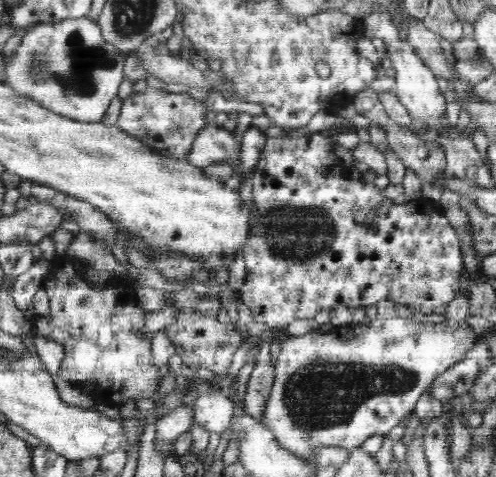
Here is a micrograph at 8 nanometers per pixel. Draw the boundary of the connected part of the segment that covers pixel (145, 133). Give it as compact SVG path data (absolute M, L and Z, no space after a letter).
M146 90L144 94L132 94L123 103L117 125L128 133L140 137L146 145L156 149L166 157L184 158L192 150L198 134L208 126L206 110L200 102L188 94L172 94Z

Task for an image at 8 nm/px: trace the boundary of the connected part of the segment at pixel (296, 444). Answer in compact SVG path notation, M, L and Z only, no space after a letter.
M420 313L415 319L388 317L358 325L338 326L328 330L328 334L318 332L320 328L305 336L284 336L286 342L281 342L276 380L260 422L274 433L279 444L308 457L310 461L314 461L312 454L319 447L336 446L350 450L361 447L370 436L386 436L400 424L400 420L414 411L416 402L435 379L461 362L480 338L466 320L448 321L442 313Z

